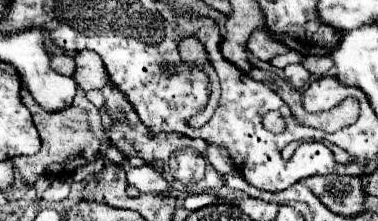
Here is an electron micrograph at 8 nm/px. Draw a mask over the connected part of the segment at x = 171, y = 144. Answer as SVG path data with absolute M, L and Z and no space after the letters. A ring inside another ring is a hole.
M109 82L103 90L101 90L103 94L105 94L105 100L107 100L107 110L113 114L113 116L119 116L121 112L127 116L123 122L121 122L121 130L123 130L123 136L127 138L127 140L131 140L131 144L133 144L133 148L135 148L135 152L137 152L137 156L139 158L143 158L147 164L151 164L151 162L155 162L155 160L163 160L163 164L165 166L169 166L171 170L165 170L165 174L163 174L163 178L169 182L169 186L173 186L175 190L179 190L181 194L201 194L203 190L209 190L209 188L221 188L223 186L223 176L219 176L219 172L207 162L207 142L203 142L203 140L195 140L195 138L189 138L189 136L183 136L183 134L157 134L157 136L149 136L149 132L145 130L145 124L141 124L139 122L139 116L137 116L137 112L129 106L129 102L127 102L127 98ZM197 156L199 156L199 160L203 158L203 170L201 168L197 168Z

